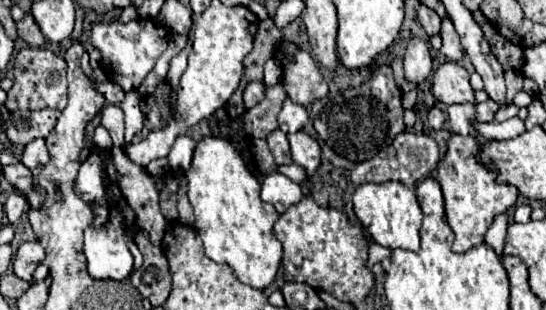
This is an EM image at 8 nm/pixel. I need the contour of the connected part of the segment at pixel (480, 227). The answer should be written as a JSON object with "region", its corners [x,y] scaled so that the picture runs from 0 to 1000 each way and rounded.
{"region":[[[828,435],[817,506],[802,539],[802,590],[810,603],[813,648],[817,648],[817,706],[835,752],[832,797],[828,797],[835,816],[853,816],[857,803],[883,790],[886,752],[901,726],[905,700],[927,687],[949,642],[945,603],[908,590],[908,552],[897,552],[872,519],[875,481],[879,468],[868,442]]]}

